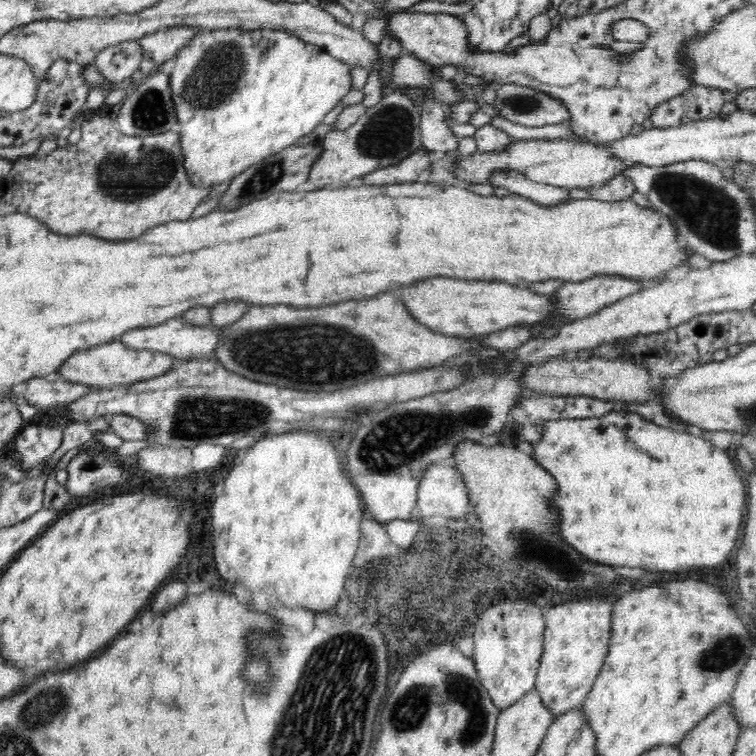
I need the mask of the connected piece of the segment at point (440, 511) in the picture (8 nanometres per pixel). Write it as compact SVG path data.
M439 462L426 467L419 480L416 506L423 519L432 516L464 519L473 510L458 469Z

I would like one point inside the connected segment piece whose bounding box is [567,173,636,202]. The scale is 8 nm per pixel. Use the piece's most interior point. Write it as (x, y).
(619, 187)

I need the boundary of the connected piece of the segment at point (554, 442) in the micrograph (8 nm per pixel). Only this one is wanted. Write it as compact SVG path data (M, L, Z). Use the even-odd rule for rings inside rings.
M610 411L605 415L590 418L547 420L542 422L542 437L540 442L532 443L533 459L556 479L557 491L549 504L557 508L559 525L557 532L574 546L580 556L590 562L608 564L608 566L626 566L626 568L642 568L648 572L674 572L688 566L716 566L734 550L738 530L742 526L742 510L746 510L746 491L744 474L738 474L731 450L718 448L704 437L658 426L638 415L628 411Z

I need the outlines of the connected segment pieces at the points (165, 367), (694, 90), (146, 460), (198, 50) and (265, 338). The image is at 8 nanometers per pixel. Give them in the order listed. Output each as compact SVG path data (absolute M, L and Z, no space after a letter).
M113 339L104 343L86 351L76 352L70 356L58 368L54 377L59 377L76 384L86 384L95 390L115 388L162 376L170 371L177 363L175 357L162 352L128 349L119 339Z
M697 85L686 90L676 96L676 98L670 98L668 102L662 102L658 104L652 112L649 114L650 122L654 128L670 128L676 126L682 126L688 122L694 122L694 120L708 120L708 118L716 118L722 115L729 105L723 98L723 91L709 87L698 87Z
M163 446L161 448L142 449L138 453L137 467L153 474L161 474L164 478L174 478L176 476L186 476L194 472L191 465L191 449L189 448L175 448L170 446Z
M201 29L193 39L181 48L174 58L174 68L170 72L170 91L172 91L172 103L176 111L176 119L180 132L180 149L183 156L183 167L186 171L187 179L196 188L206 188L228 182L249 166L258 164L267 156L281 152L283 149L304 142L312 134L312 131L322 124L325 116L336 108L352 89L352 79L350 79L350 66L333 56L330 56L323 48L308 44L300 40L296 35L280 29Z
M386 292L364 300L346 300L331 305L294 308L285 304L255 305L237 321L220 327L220 344L213 354L226 370L254 382L280 388L336 392L358 382L414 373L450 362L454 356L480 348L481 335L472 337L444 336L416 322L406 310L398 294Z

